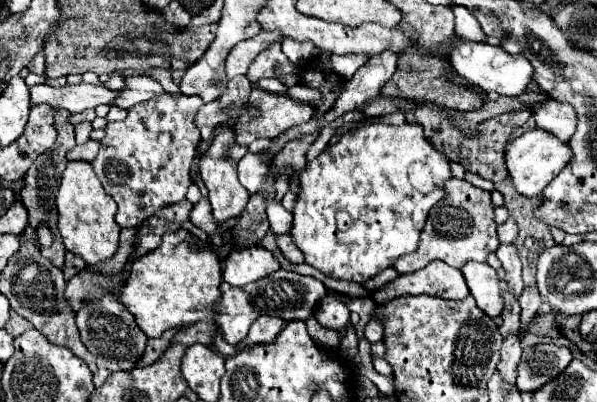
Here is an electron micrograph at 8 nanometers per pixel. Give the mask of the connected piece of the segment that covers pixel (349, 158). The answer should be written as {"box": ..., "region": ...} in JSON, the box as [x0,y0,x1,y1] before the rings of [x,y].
{"box":[291,123,451,283],"region":[[[371,123],[371,125],[363,127],[363,129],[349,131],[339,139],[337,145],[329,145],[317,159],[309,161],[307,167],[303,169],[303,173],[301,173],[301,191],[297,195],[297,203],[295,203],[295,211],[293,211],[293,229],[291,229],[293,243],[305,255],[305,263],[313,265],[315,269],[325,273],[327,277],[365,283],[367,279],[381,273],[385,267],[391,267],[391,261],[395,261],[397,257],[415,251],[421,229],[423,229],[425,219],[427,219],[427,213],[443,197],[443,181],[447,181],[449,177],[451,177],[451,169],[449,169],[447,159],[443,159],[443,153],[439,153],[435,147],[431,147],[431,143],[427,143],[421,125],[405,123],[405,125],[395,127],[395,125],[385,125],[385,123]]]}

